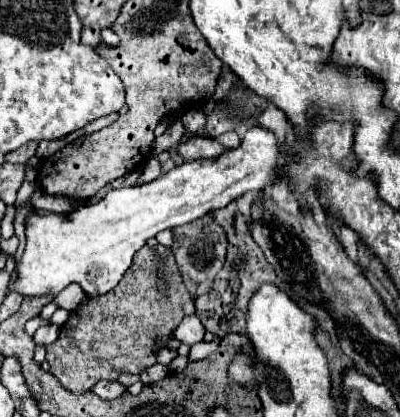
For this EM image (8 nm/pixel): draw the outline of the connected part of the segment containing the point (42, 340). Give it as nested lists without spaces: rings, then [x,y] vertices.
[[[54,324],[42,326],[42,328],[34,334],[34,342],[40,344],[40,346],[48,346],[48,344],[52,344],[52,342],[58,338],[58,332],[60,332],[60,328],[54,326]]]

